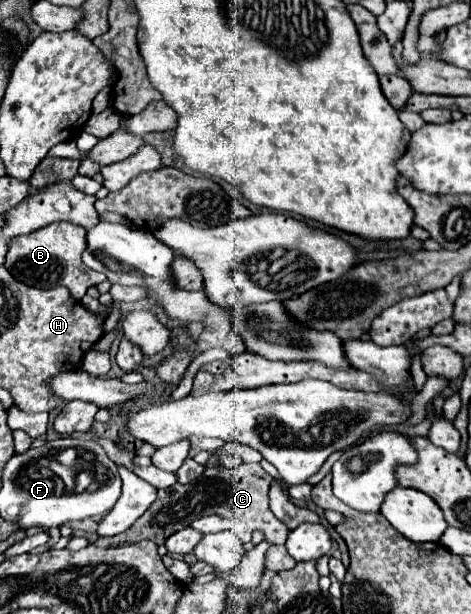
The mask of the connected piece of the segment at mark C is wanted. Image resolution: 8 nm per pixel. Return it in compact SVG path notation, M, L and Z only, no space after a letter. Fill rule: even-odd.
M239 464L237 468L229 470L225 466L213 466L207 468L197 480L189 484L173 484L171 488L159 490L157 500L151 504L151 508L123 534L117 534L113 538L97 538L95 546L119 546L119 544L133 544L141 540L153 540L157 546L165 544L165 540L187 528L193 520L205 516L205 514L217 514L225 516L229 520L239 520L241 532L253 532L263 530L265 538L273 544L285 544L287 540L287 528L275 520L273 512L269 510L269 488L271 488L273 476L269 476L261 464Z

